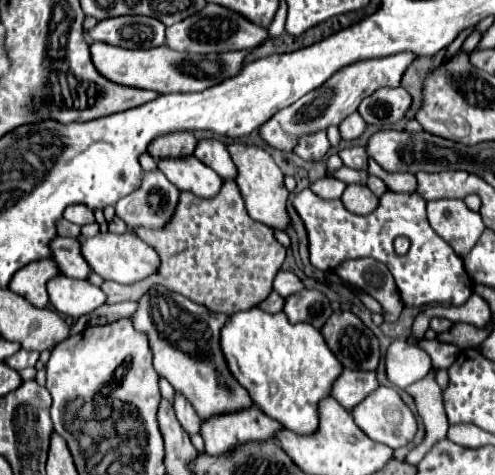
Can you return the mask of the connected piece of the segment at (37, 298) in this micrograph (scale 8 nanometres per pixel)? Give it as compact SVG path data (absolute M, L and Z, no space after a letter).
M41 259L25 265L25 269L19 269L13 275L13 281L9 283L9 289L23 299L27 299L33 307L43 309L49 303L45 283L57 275L57 265L53 265L53 259Z

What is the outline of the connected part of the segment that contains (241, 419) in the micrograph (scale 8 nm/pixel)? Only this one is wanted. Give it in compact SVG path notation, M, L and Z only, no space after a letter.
M251 405L241 411L213 415L201 421L199 433L205 441L205 453L221 455L225 453L225 449L233 449L233 445L241 445L241 441L273 439L279 429L281 425L277 425L277 421L265 417L261 409Z

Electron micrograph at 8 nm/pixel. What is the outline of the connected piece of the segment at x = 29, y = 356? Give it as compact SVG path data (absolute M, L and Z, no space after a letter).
M19 349L15 355L7 357L7 359L5 359L5 363L7 363L11 369L19 371L19 369L25 369L25 367L35 367L37 359L39 359L39 353L37 353L37 351Z

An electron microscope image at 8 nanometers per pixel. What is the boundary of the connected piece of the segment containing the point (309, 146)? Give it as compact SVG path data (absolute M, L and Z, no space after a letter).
M317 131L311 135L303 135L295 145L295 155L299 155L305 161L319 161L327 151L331 143L327 139L325 131Z

